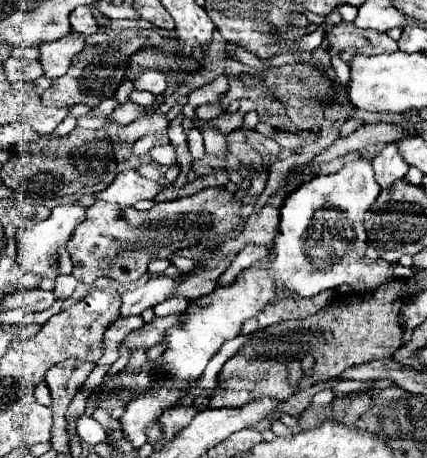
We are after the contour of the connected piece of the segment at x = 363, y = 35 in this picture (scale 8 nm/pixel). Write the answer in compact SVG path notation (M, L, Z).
M341 21L339 25L327 31L327 39L331 41L329 53L339 55L347 63L355 53L363 55L379 55L379 53L393 53L397 51L397 41L393 41L387 33L379 33L373 29L359 29L353 23Z

